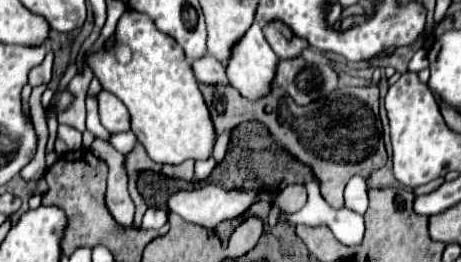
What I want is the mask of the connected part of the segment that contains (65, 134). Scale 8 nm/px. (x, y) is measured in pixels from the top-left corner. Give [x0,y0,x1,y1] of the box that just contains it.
[57,124,81,150]

